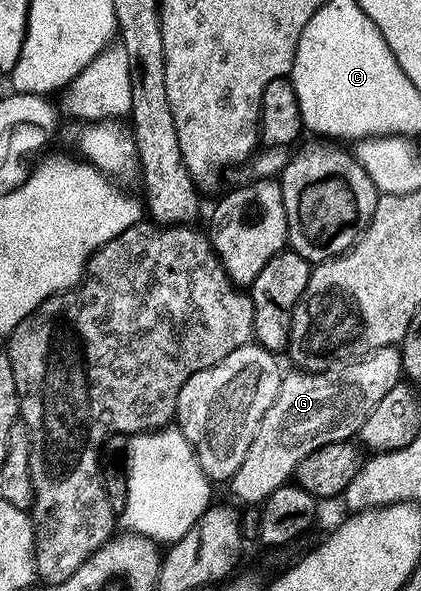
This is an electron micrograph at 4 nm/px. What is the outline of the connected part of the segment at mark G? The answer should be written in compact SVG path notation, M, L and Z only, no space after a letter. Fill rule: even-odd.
M394 346L378 348L369 356L351 359L341 366L327 367L324 372L287 371L282 377L280 390L272 406L268 406L264 418L258 423L252 446L248 446L248 454L244 454L240 470L236 470L234 477L228 481L231 494L246 504L261 505L263 500L295 475L298 464L306 455L319 450L320 446L335 444L337 440L349 441L357 437L358 429L362 427L368 414L372 414L380 398L384 398L384 394L388 394L388 390L392 390L392 386L399 384L402 379L402 354Z

